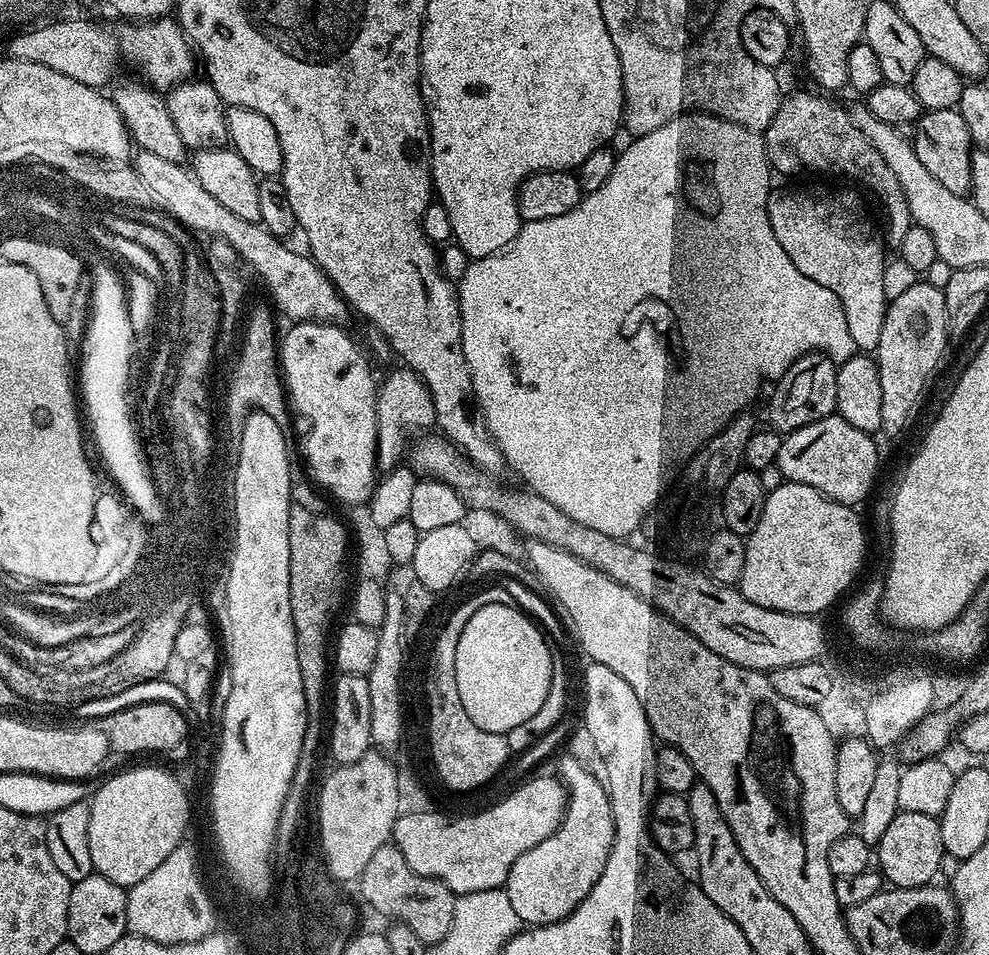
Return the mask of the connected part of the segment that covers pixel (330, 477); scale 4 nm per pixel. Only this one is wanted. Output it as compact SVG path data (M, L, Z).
M305 320L289 328L292 329L285 336L283 333L278 344L279 367L291 407L308 419L308 441L304 444L303 456L307 471L329 497L332 495L344 504L367 505L378 483L378 380L372 377L369 357L356 349L355 342L343 332L343 327Z

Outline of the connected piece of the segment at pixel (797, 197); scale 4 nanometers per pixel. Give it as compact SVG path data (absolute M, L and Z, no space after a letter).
M796 188L785 196L769 195L768 217L778 246L786 250L786 258L806 278L814 278L818 286L826 286L842 302L846 327L854 337L856 349L864 354L875 353L888 309L882 286L885 245L882 240L880 245L879 238L872 233L860 209L859 198L852 192L811 192L808 188Z

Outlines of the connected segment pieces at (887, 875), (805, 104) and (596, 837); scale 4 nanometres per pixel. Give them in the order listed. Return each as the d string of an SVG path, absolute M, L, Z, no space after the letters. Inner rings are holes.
M897 812L894 822L886 826L886 834L882 834L880 843L875 845L874 856L879 871L893 888L917 888L933 883L939 877L936 875L940 872L940 863L946 860L939 819L930 814Z
M792 92L789 96L787 93L781 99L774 118L770 118L770 126L766 126L762 133L769 165L788 176L794 175L799 168L805 168L808 172L825 172L828 176L857 180L880 199L888 215L887 243L900 245L902 238L906 238L906 230L914 227L914 221L897 176L890 171L890 166L886 166L882 154L870 146L866 134L854 126L851 111L816 92Z
M568 756L560 764L558 775L568 790L568 808L564 811L564 821L538 846L526 850L522 858L510 866L508 881L504 883L504 893L510 898L510 906L514 906L514 914L518 914L521 925L539 926L541 924L553 924L564 920L571 914L590 894L594 882L602 878L602 870L606 870L606 858L610 858L610 850L614 842L616 827L608 801L608 790L604 787L601 777L596 776L588 768L583 768L574 757Z

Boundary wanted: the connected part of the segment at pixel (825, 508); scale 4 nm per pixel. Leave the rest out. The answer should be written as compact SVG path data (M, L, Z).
M784 482L773 492L767 493L764 498L762 518L758 518L758 526L754 526L754 530L746 538L746 566L742 570L742 578L738 585L740 592L750 602L754 602L758 606L766 606L770 610L789 612L799 616L819 617L820 612L826 611L836 599L839 601L857 583L856 575L859 574L860 567L864 564L864 528L860 525L859 518L852 512L855 511L849 505L839 504L838 501L830 499L829 496L823 496L818 490L805 484Z

